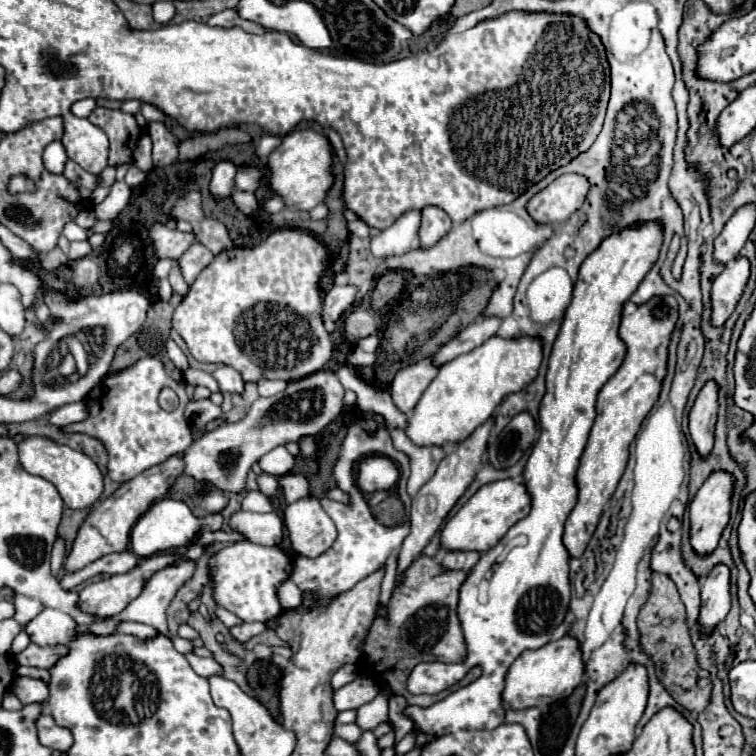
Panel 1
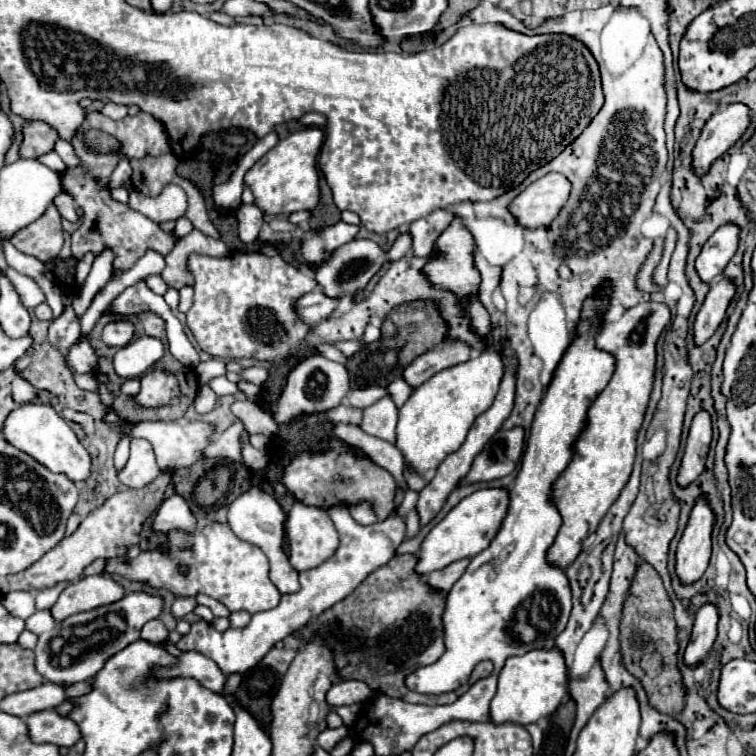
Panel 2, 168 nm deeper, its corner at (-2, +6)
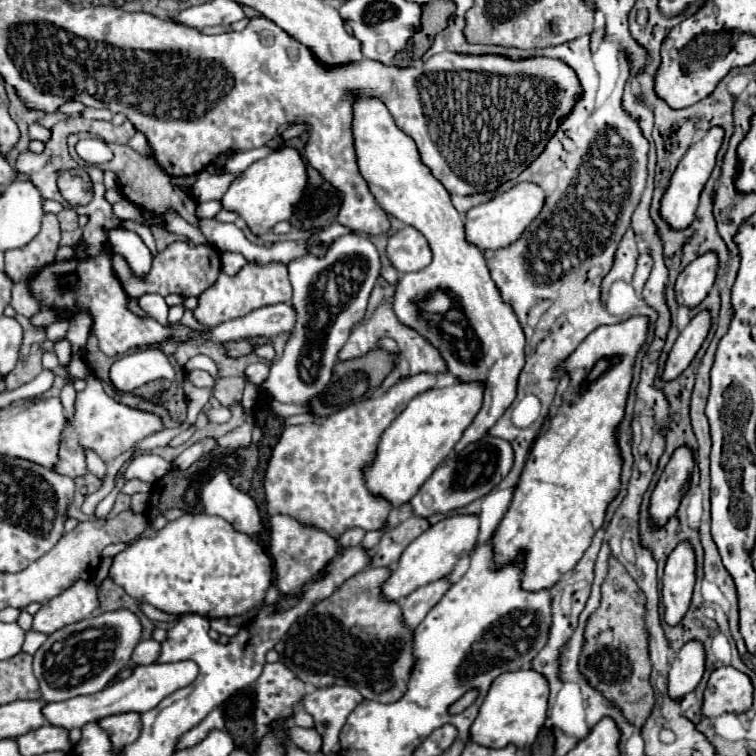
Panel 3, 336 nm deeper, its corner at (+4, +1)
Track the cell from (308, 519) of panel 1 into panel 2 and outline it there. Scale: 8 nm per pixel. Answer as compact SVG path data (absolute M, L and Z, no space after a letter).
M295 502L293 508L287 514L285 520L285 532L289 538L289 562L293 566L293 570L297 572L305 572L311 568L317 568L319 564L323 564L329 556L333 556L333 552L337 550L339 544L339 534L333 526L333 522L329 520L329 514L321 508L313 508L313 506L305 506L301 502Z

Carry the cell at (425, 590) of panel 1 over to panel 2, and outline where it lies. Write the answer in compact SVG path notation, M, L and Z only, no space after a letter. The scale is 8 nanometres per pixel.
M397 554L387 564L371 572L347 598L333 604L329 610L313 618L309 624L305 624L295 638L299 638L303 644L311 642L315 636L321 636L327 644L327 648L333 654L333 662L337 668L337 674L343 680L361 680L365 682L375 694L385 694L393 698L401 698L405 702L413 704L451 704L453 694L443 694L441 700L433 700L431 696L423 696L419 692L413 692L405 686L405 678L423 664L433 664L441 658L445 652L443 644L443 628L441 628L441 612L445 608L445 594L433 592L419 574L415 574L417 558L411 554Z

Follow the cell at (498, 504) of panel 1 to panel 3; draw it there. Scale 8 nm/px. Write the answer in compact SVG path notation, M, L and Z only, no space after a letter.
M451 515L451 517L445 517L443 521L431 525L423 535L419 535L403 551L397 569L383 585L383 595L387 599L399 601L401 597L407 597L409 593L413 593L417 587L423 587L431 581L437 581L437 579L449 575L451 569L455 567L455 563L459 561L459 557L465 557L473 551L473 547L477 543L477 533L479 533L477 515Z

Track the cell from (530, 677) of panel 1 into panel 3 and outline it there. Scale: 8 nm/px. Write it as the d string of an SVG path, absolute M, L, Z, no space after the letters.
M535 669L501 673L493 681L479 709L479 715L471 725L471 739L485 747L505 747L509 743L515 743L519 749L523 749L527 743L535 741L539 729L543 727L547 719L547 701L549 683L541 673L535 673Z

